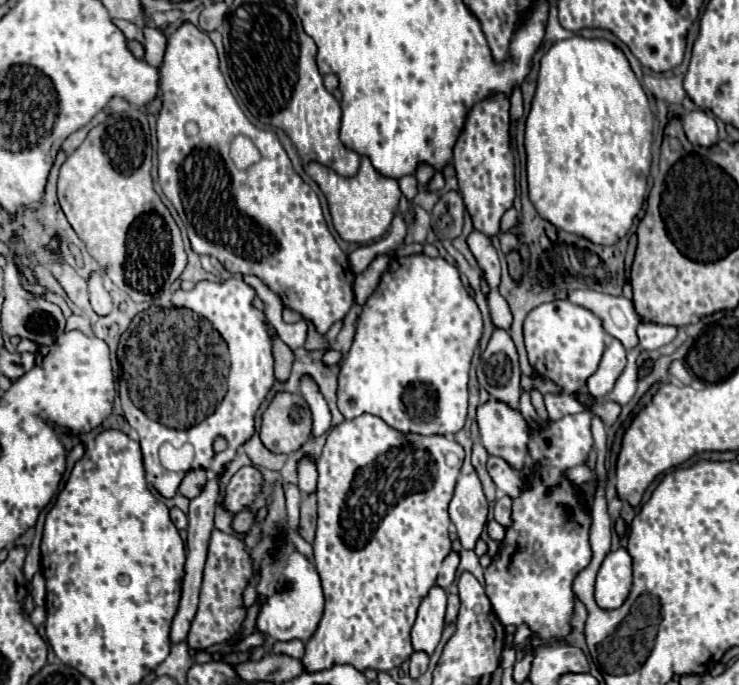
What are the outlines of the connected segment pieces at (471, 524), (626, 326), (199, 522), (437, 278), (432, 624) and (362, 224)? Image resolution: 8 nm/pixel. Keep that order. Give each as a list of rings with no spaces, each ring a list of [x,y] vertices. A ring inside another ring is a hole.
[[[476,472],[458,478],[448,512],[452,524],[458,530],[462,548],[474,550],[488,516],[488,500],[482,492],[482,484]],[[460,508],[464,508],[464,514],[460,512]]]
[[[592,290],[572,292],[568,298],[572,304],[578,304],[590,312],[594,312],[602,320],[602,328],[606,334],[618,338],[626,350],[638,346],[636,326],[640,324],[640,316],[636,314],[632,300],[624,296],[604,296]]]
[[[208,472],[208,482],[204,486],[204,490],[200,492],[200,496],[190,500],[190,512],[188,512],[188,554],[186,554],[186,576],[182,582],[182,598],[180,598],[180,606],[178,612],[172,620],[172,632],[170,632],[170,640],[172,642],[182,642],[188,636],[188,628],[192,624],[192,618],[196,614],[198,608],[198,592],[200,592],[200,582],[202,582],[202,570],[204,570],[204,562],[206,562],[206,550],[208,550],[208,536],[214,530],[214,508],[218,502],[218,494],[220,494],[220,476],[222,472]]]
[[[426,254],[392,258],[378,288],[366,300],[354,342],[338,374],[338,408],[346,420],[364,412],[380,416],[400,432],[454,436],[468,410],[468,370],[482,336],[482,314],[460,280],[456,266]]]
[[[432,586],[428,596],[418,608],[418,618],[412,626],[412,646],[414,650],[424,650],[428,654],[440,642],[444,630],[444,612],[446,612],[446,590]]]
[[[362,156],[360,170],[352,178],[344,178],[344,176],[336,174],[334,170],[330,170],[318,162],[310,162],[308,166],[304,166],[304,172],[320,186],[322,194],[326,196],[332,224],[334,224],[334,228],[342,240],[358,242],[358,244],[370,244],[388,232],[402,192],[398,188],[398,182],[392,178],[380,176],[372,168],[372,164],[366,156]]]

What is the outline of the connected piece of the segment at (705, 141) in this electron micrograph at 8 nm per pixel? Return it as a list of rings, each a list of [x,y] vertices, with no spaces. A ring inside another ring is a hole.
[[[694,110],[688,112],[682,118],[684,132],[692,144],[698,144],[702,148],[710,148],[712,144],[718,142],[718,130],[716,122],[712,116],[708,116],[704,110]]]

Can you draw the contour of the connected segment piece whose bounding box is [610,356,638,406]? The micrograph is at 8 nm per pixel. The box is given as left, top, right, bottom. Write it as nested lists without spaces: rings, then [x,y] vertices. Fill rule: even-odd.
[[[630,356],[622,376],[616,380],[616,386],[614,390],[610,392],[610,400],[618,400],[620,406],[628,404],[636,392],[636,384],[638,384],[638,370],[636,370],[636,362],[634,358]]]

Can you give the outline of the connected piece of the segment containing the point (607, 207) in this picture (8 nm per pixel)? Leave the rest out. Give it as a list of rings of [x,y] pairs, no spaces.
[[[584,36],[554,42],[540,60],[536,94],[526,120],[528,188],[536,212],[556,228],[584,236],[594,244],[613,245],[624,238],[646,199],[652,126],[648,96],[616,44]]]

